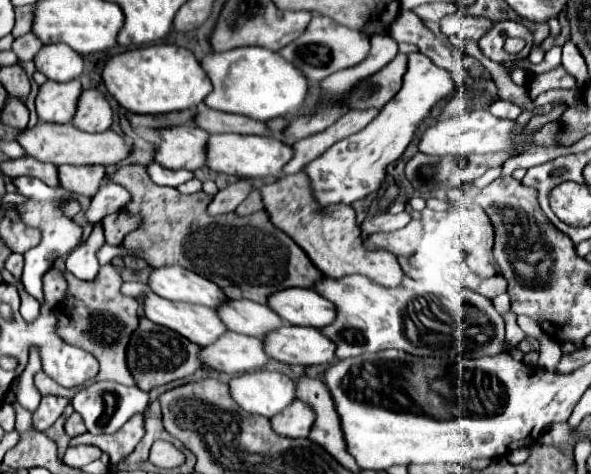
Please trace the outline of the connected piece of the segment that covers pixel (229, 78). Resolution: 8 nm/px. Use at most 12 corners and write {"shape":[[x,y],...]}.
{"shape":[[264,47],[208,53],[210,109],[268,121],[310,81]]}

